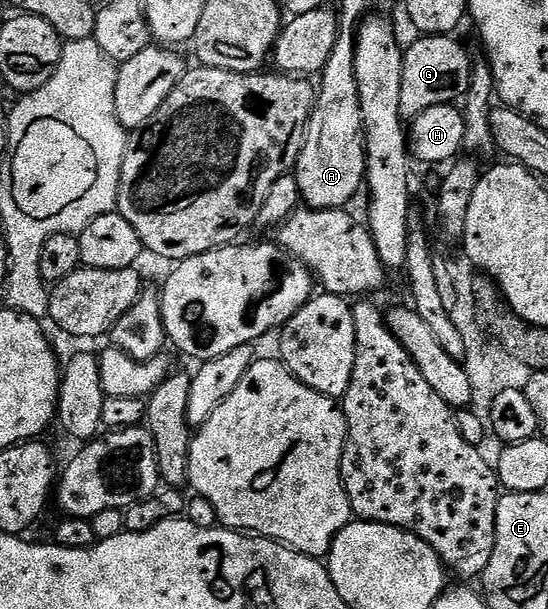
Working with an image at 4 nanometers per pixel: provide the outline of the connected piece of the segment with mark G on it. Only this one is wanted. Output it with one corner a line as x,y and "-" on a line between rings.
422,35
405,46
404,79
400,83
400,111
403,118
419,117
428,107
448,105
465,98
474,74
474,61
470,53
450,35

